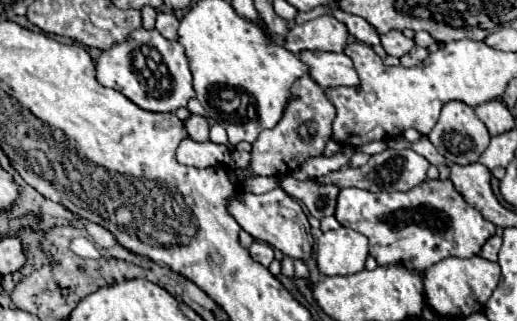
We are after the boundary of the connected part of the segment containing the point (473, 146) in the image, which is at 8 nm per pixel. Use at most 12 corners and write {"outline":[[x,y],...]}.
{"outline":[[461,101],[427,137],[449,163],[477,163],[491,135]]}

